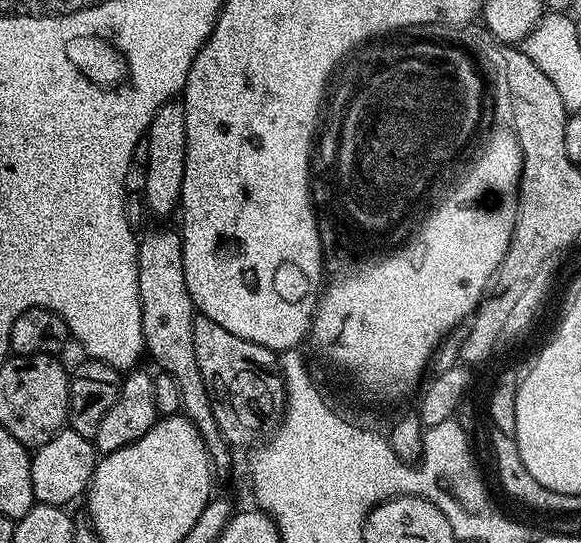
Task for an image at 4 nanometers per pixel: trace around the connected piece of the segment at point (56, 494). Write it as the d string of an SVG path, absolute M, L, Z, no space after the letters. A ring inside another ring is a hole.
M68 426L63 428L48 442L44 442L44 446L33 449L30 469L35 501L57 508L66 508L73 500L81 501L90 487L90 479L94 477L94 467L97 466L99 459L93 440L76 434Z

